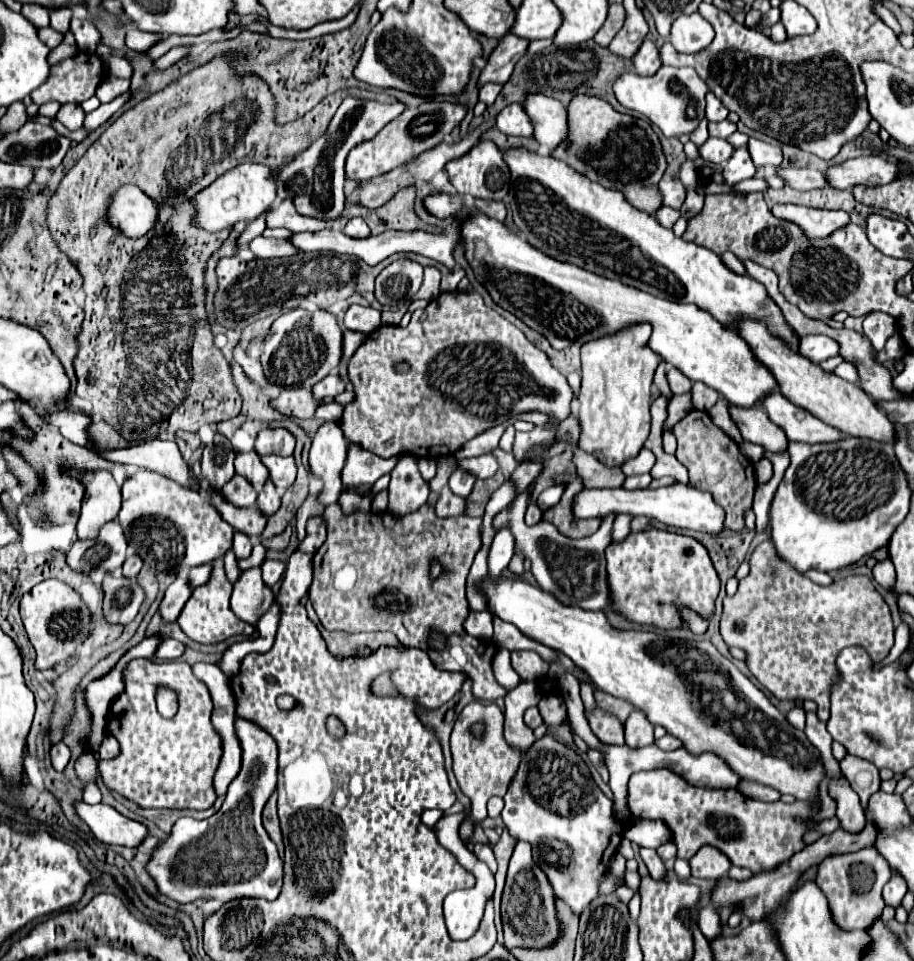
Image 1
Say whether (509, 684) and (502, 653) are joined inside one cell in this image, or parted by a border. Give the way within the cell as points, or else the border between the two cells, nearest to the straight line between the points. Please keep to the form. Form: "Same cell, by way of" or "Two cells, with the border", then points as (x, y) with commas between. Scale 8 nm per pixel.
Same cell, by way of (502, 669)

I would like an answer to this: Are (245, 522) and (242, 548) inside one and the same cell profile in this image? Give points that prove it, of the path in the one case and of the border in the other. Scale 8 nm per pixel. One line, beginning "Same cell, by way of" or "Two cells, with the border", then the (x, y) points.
Two cells, with the border (236, 532), (244, 533), (245, 535), (247, 535), (247, 537), (255, 539)

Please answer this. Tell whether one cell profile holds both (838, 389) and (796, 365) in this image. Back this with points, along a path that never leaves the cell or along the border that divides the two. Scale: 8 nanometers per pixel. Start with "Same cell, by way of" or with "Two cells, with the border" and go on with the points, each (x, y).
Same cell, by way of (815, 387)

